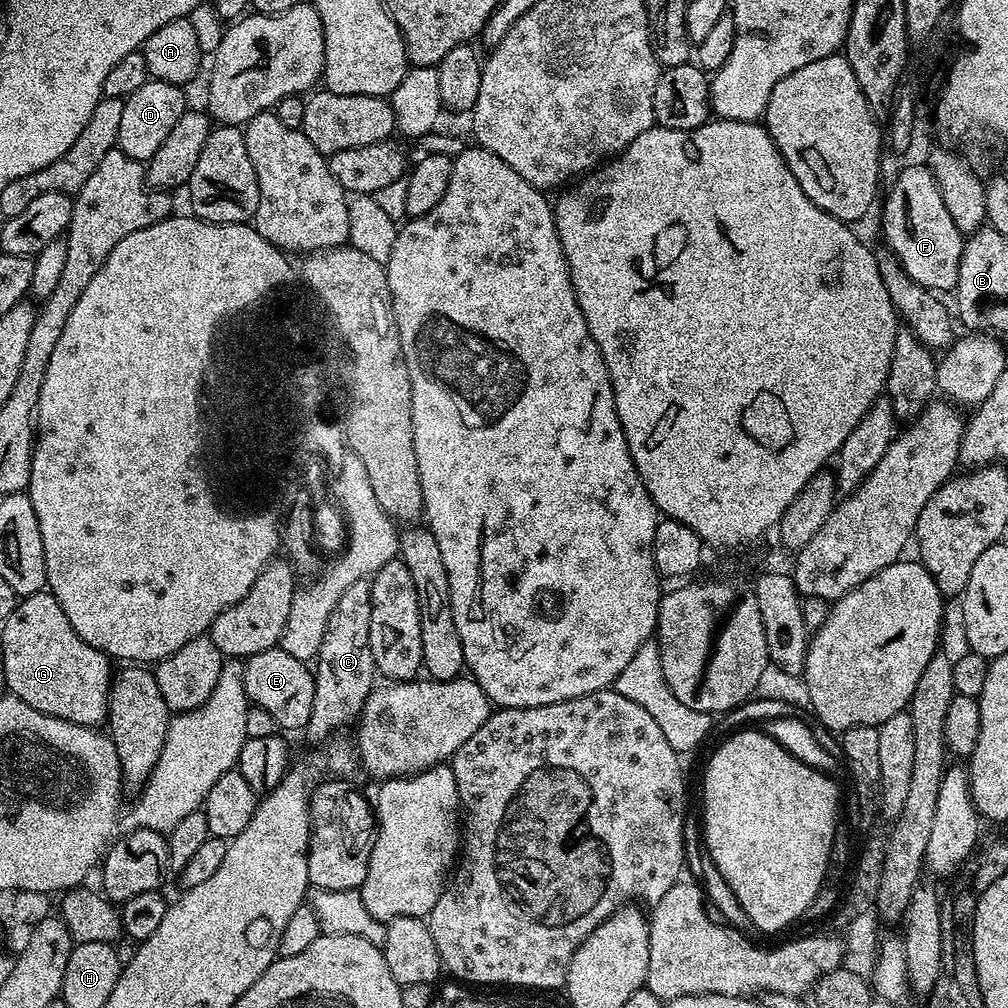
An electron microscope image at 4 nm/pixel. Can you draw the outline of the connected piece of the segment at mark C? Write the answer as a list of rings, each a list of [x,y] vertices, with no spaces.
[[[367,579],[356,580],[342,592],[331,611],[319,654],[314,661],[315,692],[310,721],[304,734],[312,740],[330,737],[346,722],[359,715],[372,692],[376,679],[375,664],[370,651],[370,606],[372,587]]]

